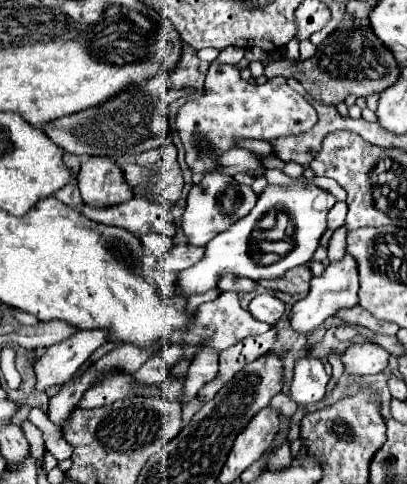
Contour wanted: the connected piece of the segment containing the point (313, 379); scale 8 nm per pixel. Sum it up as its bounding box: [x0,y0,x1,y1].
[287,352,329,406]

